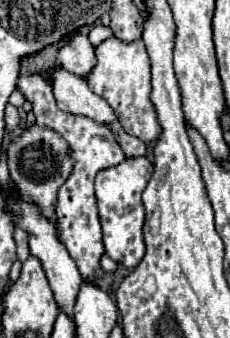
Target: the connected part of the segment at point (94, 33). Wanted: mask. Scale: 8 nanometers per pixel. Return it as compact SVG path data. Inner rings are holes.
M95 23L91 29L89 29L89 41L91 45L99 45L99 41L105 41L107 37L111 37L111 29L107 25L101 25L101 23Z

